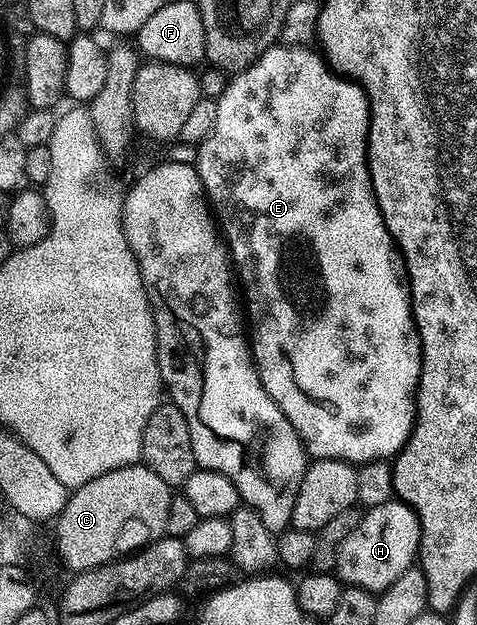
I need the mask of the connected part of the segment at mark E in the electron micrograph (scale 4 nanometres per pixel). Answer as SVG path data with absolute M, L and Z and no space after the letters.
M276 43L271 49L264 51L264 55L260 55L256 59L256 63L249 65L242 73L233 74L225 82L225 89L216 97L218 106L214 109L214 126L211 127L210 134L197 146L196 168L202 180L202 186L206 189L206 200L212 206L212 212L217 224L220 226L220 232L225 244L228 246L230 259L233 268L236 270L237 280L240 282L241 288L242 285L246 288L246 297L244 293L244 313L248 318L250 352L254 358L254 368L257 369L260 375L260 383L264 387L264 391L268 391L268 395L276 403L276 407L280 407L280 411L284 411L288 423L292 423L292 427L296 427L296 431L302 440L302 446L306 448L306 452L311 458L340 459L341 461L348 461L351 465L357 467L365 463L365 461L385 461L393 458L402 450L404 443L410 437L411 431L414 430L414 402L418 391L420 371L422 370L422 344L418 338L418 329L414 326L414 314L410 308L407 286L400 276L399 266L398 269L394 266L396 246L390 239L390 232L384 223L382 212L378 209L374 188L370 182L370 164L366 162L366 139L370 135L370 102L367 101L366 93L361 85L333 72L321 52L314 50L313 53L312 50L313 48L304 45Z

